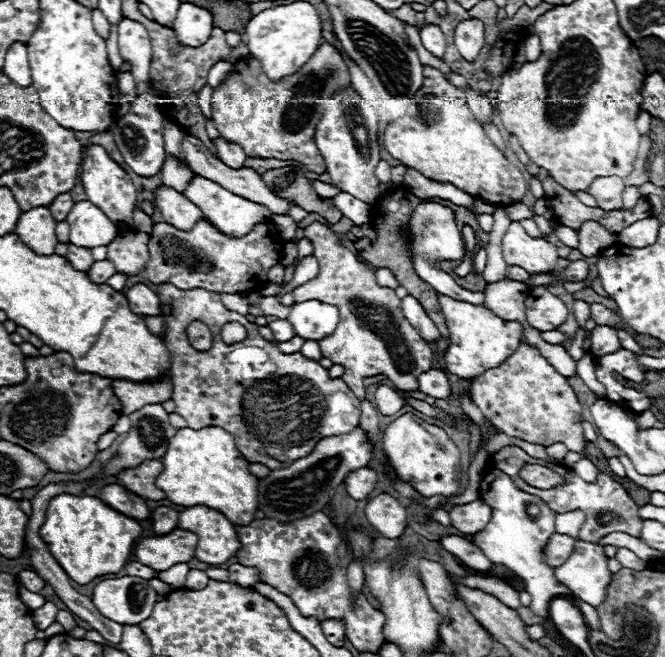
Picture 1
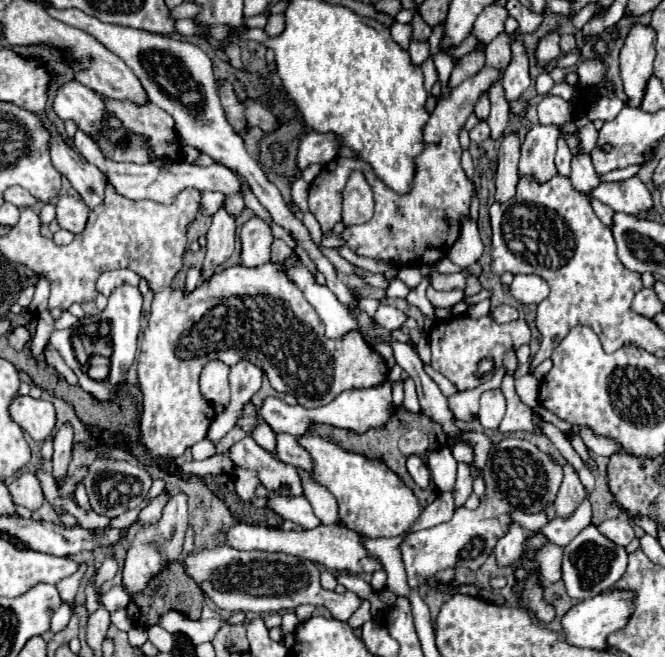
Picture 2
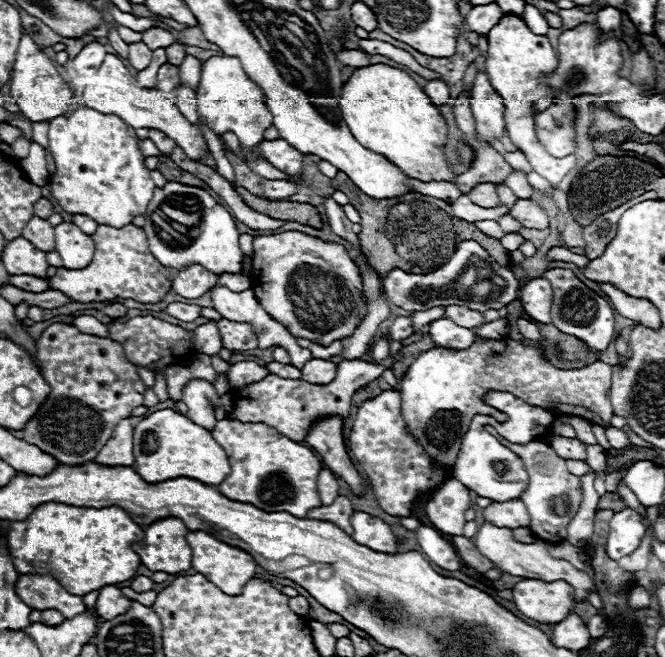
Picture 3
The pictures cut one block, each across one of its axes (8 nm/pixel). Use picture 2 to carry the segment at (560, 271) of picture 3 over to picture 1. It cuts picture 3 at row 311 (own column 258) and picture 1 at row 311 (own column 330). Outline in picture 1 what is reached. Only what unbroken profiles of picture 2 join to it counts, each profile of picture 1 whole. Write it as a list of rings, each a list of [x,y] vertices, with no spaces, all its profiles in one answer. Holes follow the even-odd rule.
[[[592,304],[590,316],[594,318],[597,325],[604,326],[618,326],[618,320],[620,320],[620,316],[616,312],[612,312],[610,308],[606,308],[602,304]]]

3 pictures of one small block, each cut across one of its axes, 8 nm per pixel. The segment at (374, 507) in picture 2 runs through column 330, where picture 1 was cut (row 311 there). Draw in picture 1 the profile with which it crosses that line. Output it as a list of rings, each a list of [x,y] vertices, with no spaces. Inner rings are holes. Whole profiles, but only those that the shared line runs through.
[[[440,294],[438,296],[442,314],[446,318],[446,326],[450,332],[450,344],[444,356],[446,362],[446,370],[456,374],[458,378],[464,380],[472,380],[474,376],[490,370],[490,368],[498,368],[508,356],[512,356],[512,352],[516,352],[516,348],[520,346],[524,334],[522,334],[522,324],[518,320],[502,320],[500,316],[496,316],[490,308],[482,306],[482,304],[470,304],[470,302],[462,302],[462,300],[454,300],[450,296]]]

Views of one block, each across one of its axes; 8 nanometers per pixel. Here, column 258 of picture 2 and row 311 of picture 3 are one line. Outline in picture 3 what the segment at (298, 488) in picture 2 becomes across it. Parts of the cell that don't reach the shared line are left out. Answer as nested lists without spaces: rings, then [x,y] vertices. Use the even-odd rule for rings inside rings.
[[[448,306],[446,308],[446,318],[450,318],[452,322],[464,326],[464,328],[476,328],[484,322],[484,314],[470,310],[466,306]]]

